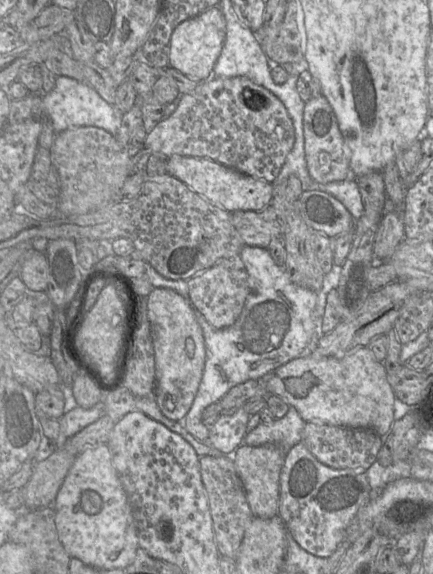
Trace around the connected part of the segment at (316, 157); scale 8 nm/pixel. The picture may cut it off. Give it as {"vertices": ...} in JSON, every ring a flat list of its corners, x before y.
{"vertices":[[322,94,311,97,303,112,304,153,311,178,321,184,342,181,351,176,349,155,334,111]]}

